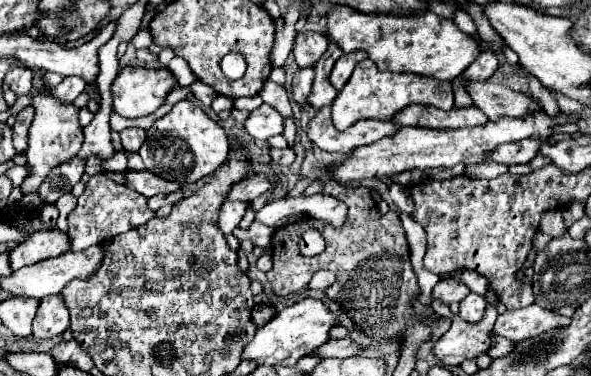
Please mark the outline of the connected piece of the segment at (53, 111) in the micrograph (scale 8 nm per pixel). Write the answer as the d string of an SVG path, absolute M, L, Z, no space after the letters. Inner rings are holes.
M31 68L31 71L33 73L31 89L33 94L32 106L35 114L28 132L26 158L28 158L28 168L32 170L32 174L22 184L22 192L24 194L30 194L30 192L38 190L38 186L48 176L48 172L52 168L60 166L62 162L68 162L70 158L74 158L78 154L82 142L84 142L84 134L82 134L80 124L78 124L78 110L80 108L76 108L74 104L62 104L58 98L54 98L50 94L48 84L42 80L44 70Z

